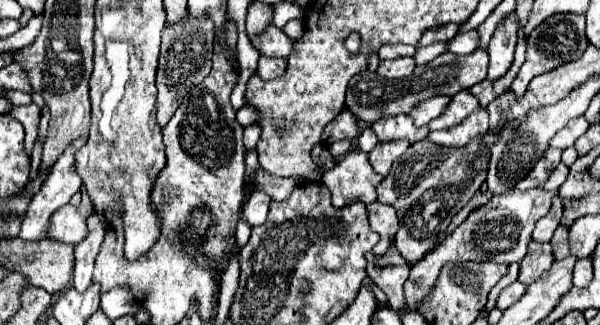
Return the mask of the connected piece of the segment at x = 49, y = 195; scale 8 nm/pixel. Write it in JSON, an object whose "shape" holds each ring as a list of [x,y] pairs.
{"shape":[[[84,138],[74,140],[74,142],[64,150],[64,154],[60,156],[60,160],[56,160],[56,164],[52,166],[52,172],[48,174],[48,178],[46,178],[46,182],[44,182],[44,188],[42,188],[42,190],[32,198],[32,202],[28,204],[28,210],[26,210],[26,214],[24,214],[24,218],[22,218],[22,224],[20,224],[18,238],[22,238],[22,240],[32,240],[32,242],[46,238],[48,228],[50,228],[50,218],[52,218],[52,214],[54,214],[60,206],[68,204],[70,198],[82,188],[80,176],[76,176],[76,170],[74,170],[74,154],[80,150],[80,146],[84,146],[84,142],[86,142]]]}

